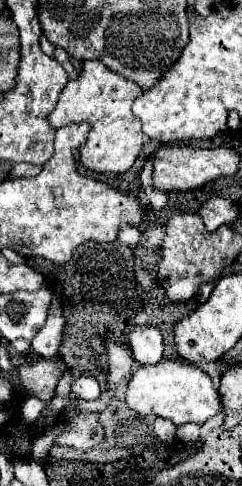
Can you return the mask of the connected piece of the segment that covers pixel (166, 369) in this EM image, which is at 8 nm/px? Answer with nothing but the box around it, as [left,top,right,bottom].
[125,360,223,426]

